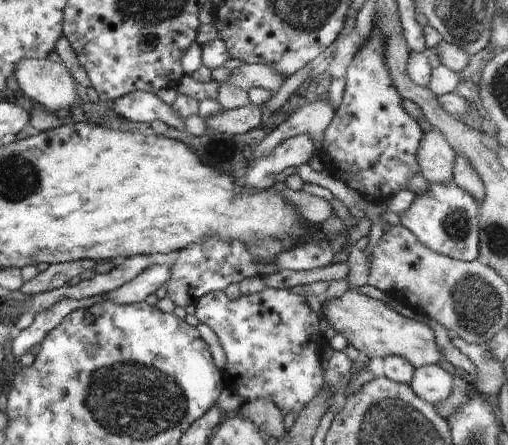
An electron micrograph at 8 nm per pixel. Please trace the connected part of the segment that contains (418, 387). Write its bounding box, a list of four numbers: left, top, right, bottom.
[409,365,453,406]

